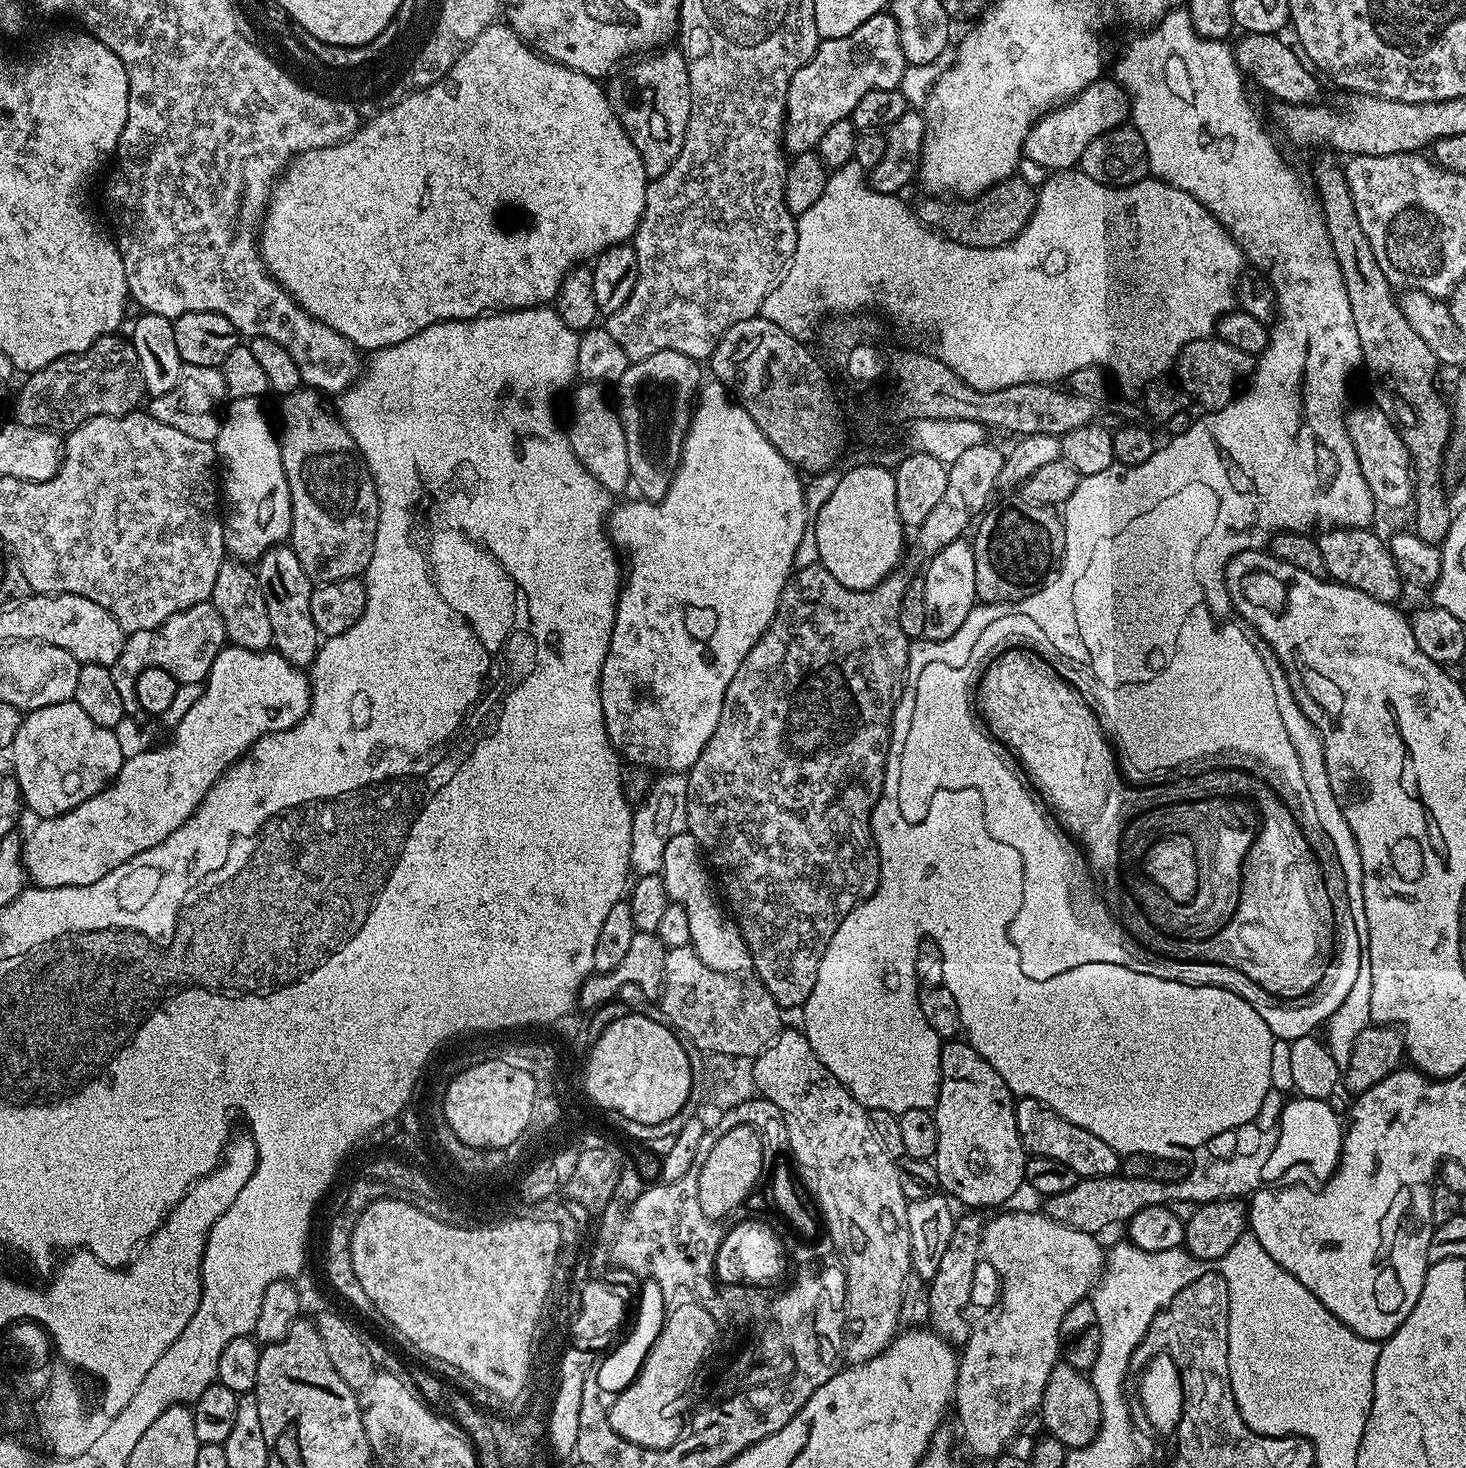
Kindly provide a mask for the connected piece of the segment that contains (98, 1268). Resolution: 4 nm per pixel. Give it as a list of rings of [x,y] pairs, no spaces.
[[[239,1134],[235,1135],[229,1141],[228,1147],[224,1150],[220,1167],[215,1168],[209,1176],[205,1176],[204,1179],[199,1180],[199,1182],[172,1207],[172,1213],[168,1215],[168,1218],[160,1224],[158,1231],[156,1231],[145,1243],[141,1251],[141,1254],[143,1254],[140,1260],[133,1259],[127,1266],[111,1268],[100,1261],[94,1253],[88,1249],[84,1249],[82,1252],[75,1253],[73,1257],[70,1257],[65,1262],[65,1266],[63,1267],[64,1272],[61,1272],[60,1278],[51,1292],[47,1292],[44,1296],[32,1296],[32,1300],[28,1300],[28,1308],[22,1309],[22,1311],[28,1312],[28,1316],[32,1316],[36,1313],[37,1321],[41,1323],[47,1333],[58,1338],[58,1346],[62,1348],[62,1352],[64,1352],[66,1356],[75,1356],[74,1363],[78,1364],[78,1366],[82,1366],[82,1370],[84,1370],[86,1374],[90,1374],[90,1370],[94,1370],[94,1372],[100,1372],[100,1376],[104,1376],[104,1378],[110,1382],[110,1404],[108,1404],[108,1408],[112,1408],[112,1416],[120,1413],[129,1404],[130,1399],[134,1398],[134,1394],[140,1392],[143,1378],[146,1378],[150,1370],[156,1367],[158,1358],[160,1358],[170,1345],[173,1344],[175,1338],[181,1336],[182,1330],[186,1328],[186,1323],[190,1322],[190,1318],[194,1316],[194,1311],[198,1308],[198,1302],[200,1301],[200,1294],[203,1288],[203,1268],[201,1262],[205,1254],[205,1244],[208,1239],[210,1239],[210,1233],[214,1226],[214,1222],[218,1222],[218,1218],[222,1218],[222,1214],[230,1206],[230,1202],[234,1202],[238,1198],[238,1193],[242,1191],[242,1186],[246,1182],[250,1182],[250,1178],[256,1169],[256,1145],[252,1143],[251,1135],[243,1135],[244,1136],[239,1136]]]

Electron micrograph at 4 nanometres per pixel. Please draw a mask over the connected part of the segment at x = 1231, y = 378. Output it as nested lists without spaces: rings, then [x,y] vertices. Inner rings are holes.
[[[1209,338],[1195,340],[1187,344],[1180,352],[1180,357],[1175,362],[1175,379],[1181,388],[1188,393],[1193,401],[1201,404],[1201,409],[1215,410],[1224,408],[1237,395],[1236,383],[1247,381],[1254,371],[1254,360],[1251,355],[1234,346],[1230,346],[1225,340]]]

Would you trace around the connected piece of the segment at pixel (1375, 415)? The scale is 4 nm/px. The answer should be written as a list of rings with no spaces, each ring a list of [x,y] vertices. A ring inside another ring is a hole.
[[[1367,406],[1368,408],[1356,408],[1347,413],[1348,437],[1360,460],[1362,476],[1366,478],[1366,484],[1370,486],[1372,496],[1377,505],[1388,508],[1409,507],[1414,496],[1414,477],[1412,474],[1412,459],[1398,434],[1392,420],[1381,408]]]

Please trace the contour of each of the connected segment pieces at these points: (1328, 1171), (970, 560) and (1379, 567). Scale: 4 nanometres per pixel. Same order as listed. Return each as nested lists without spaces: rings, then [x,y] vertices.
[[[1304,1100],[1304,1104],[1296,1104],[1293,1107],[1288,1108],[1286,1113],[1286,1118],[1284,1119],[1284,1136],[1281,1136],[1280,1148],[1276,1149],[1275,1155],[1272,1160],[1268,1163],[1266,1174],[1270,1174],[1273,1178],[1280,1178],[1280,1176],[1285,1176],[1287,1183],[1292,1186],[1299,1185],[1300,1180],[1318,1180],[1318,1182],[1324,1182],[1330,1178],[1330,1176],[1335,1172],[1336,1168],[1340,1165],[1340,1150],[1344,1147],[1346,1143],[1346,1132],[1342,1127],[1342,1120],[1336,1117],[1336,1112],[1331,1108],[1331,1103],[1328,1100],[1319,1100],[1317,1104],[1312,1104],[1312,1100]]]
[[[961,538],[931,553],[928,569],[922,573],[926,590],[925,640],[945,640],[966,622],[970,610],[978,604],[975,592],[974,550],[967,539]]]
[[[1329,527],[1321,536],[1318,543],[1322,550],[1322,562],[1325,573],[1338,584],[1345,584],[1351,588],[1362,590],[1370,594],[1370,598],[1399,601],[1402,579],[1395,558],[1391,554],[1389,545],[1372,533],[1371,527],[1366,528],[1338,528]]]

